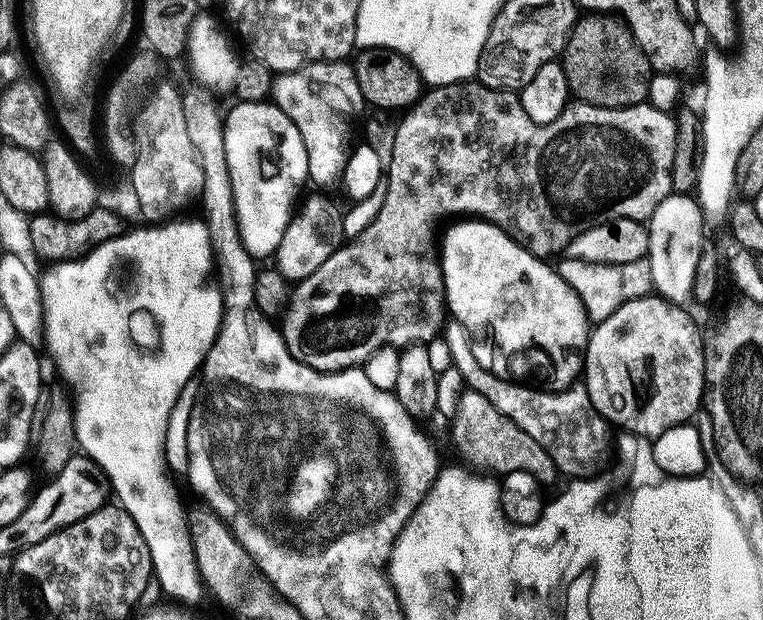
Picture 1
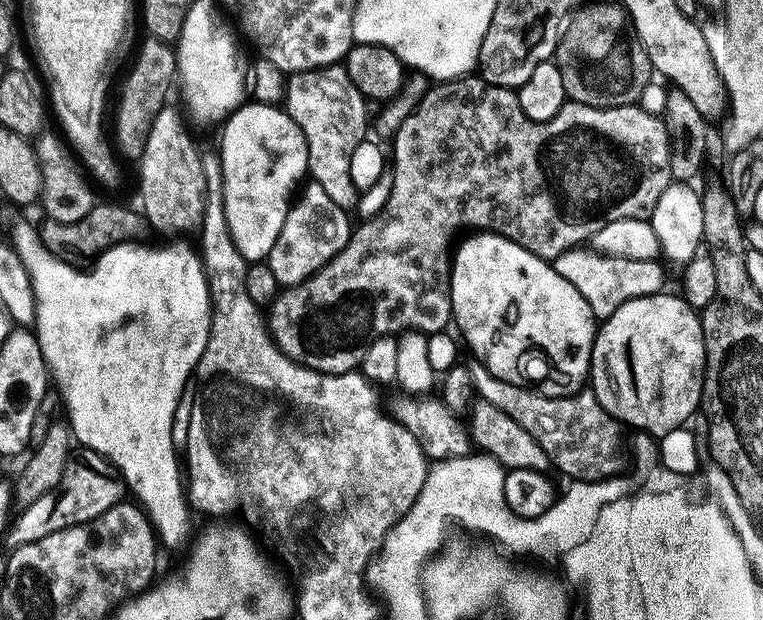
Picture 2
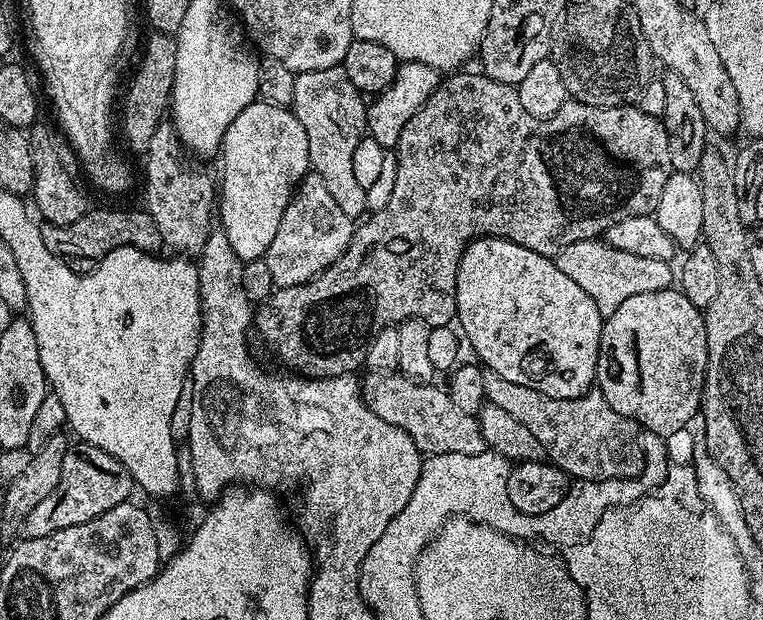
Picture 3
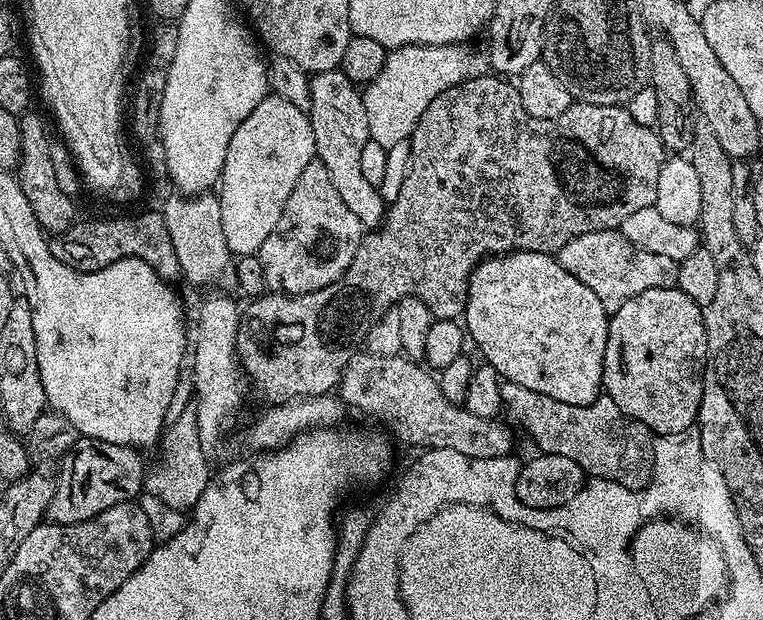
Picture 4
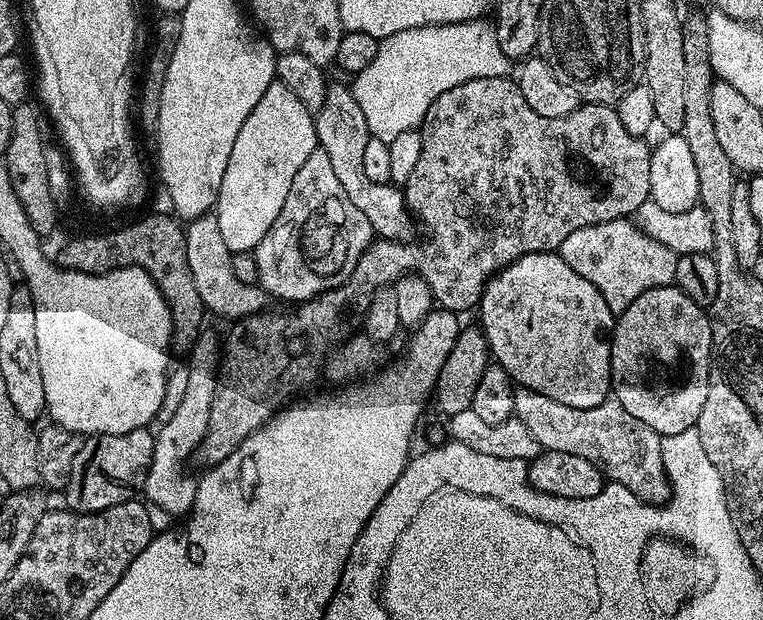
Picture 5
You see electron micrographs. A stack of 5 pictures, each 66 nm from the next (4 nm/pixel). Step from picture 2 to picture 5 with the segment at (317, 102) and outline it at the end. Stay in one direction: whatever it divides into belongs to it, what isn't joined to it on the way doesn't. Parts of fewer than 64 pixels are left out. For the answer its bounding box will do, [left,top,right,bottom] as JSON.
[315,83,413,242]

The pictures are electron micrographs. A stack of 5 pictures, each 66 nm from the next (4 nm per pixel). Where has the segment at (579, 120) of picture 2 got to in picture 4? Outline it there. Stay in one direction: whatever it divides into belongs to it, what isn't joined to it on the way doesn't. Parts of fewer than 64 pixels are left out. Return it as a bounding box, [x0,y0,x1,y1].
[236,74,666,405]

